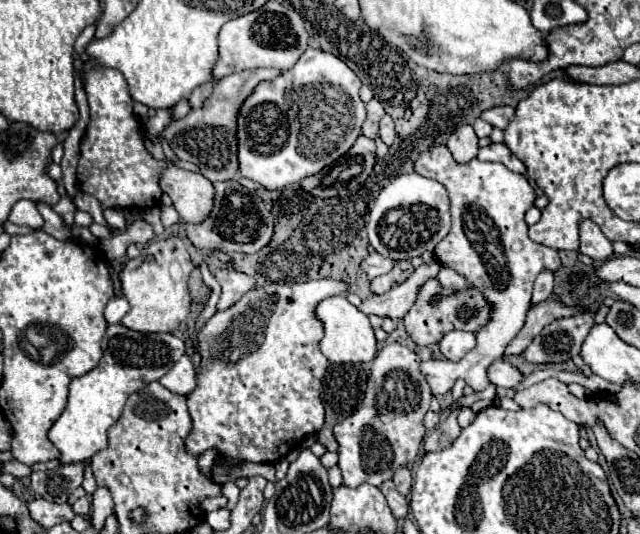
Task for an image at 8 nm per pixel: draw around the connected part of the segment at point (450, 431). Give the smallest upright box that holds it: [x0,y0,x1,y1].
[423,407,461,451]

